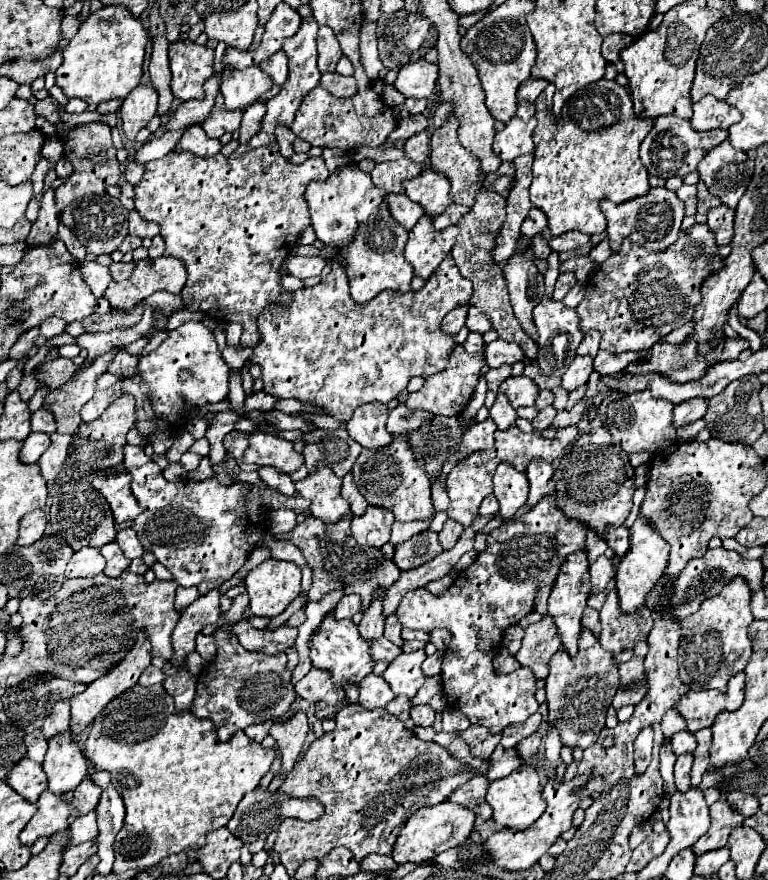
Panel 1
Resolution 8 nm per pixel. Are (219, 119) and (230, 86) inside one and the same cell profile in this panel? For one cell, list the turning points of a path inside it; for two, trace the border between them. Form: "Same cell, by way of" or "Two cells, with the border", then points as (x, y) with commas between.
Two cells, with the border (220, 92), (223, 94), (224, 104), (225, 107), (227, 107), (227, 109), (230, 109), (231, 111), (243, 111)

